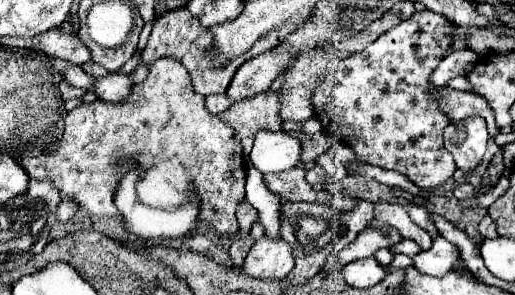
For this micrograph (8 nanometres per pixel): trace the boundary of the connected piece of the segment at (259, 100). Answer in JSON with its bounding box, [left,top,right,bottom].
[218,90,282,154]

